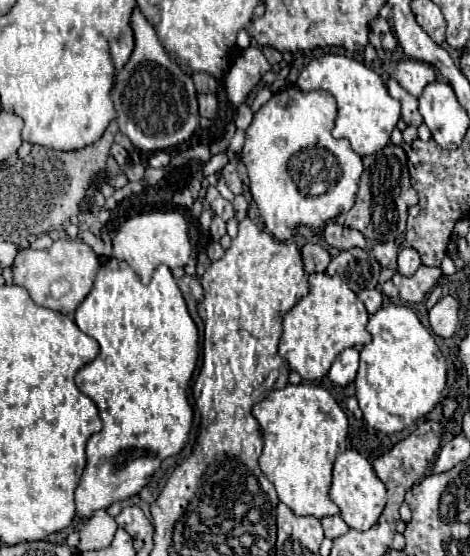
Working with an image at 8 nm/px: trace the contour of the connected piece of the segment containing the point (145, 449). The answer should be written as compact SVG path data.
M113 257L101 265L93 289L75 311L75 323L101 345L97 359L75 375L79 391L91 397L103 421L103 429L87 443L87 467L75 491L77 515L89 519L97 509L107 509L115 501L137 495L159 469L161 461L177 455L185 447L193 423L187 387L199 357L199 333L169 267L157 267L151 283L143 285L125 261Z

